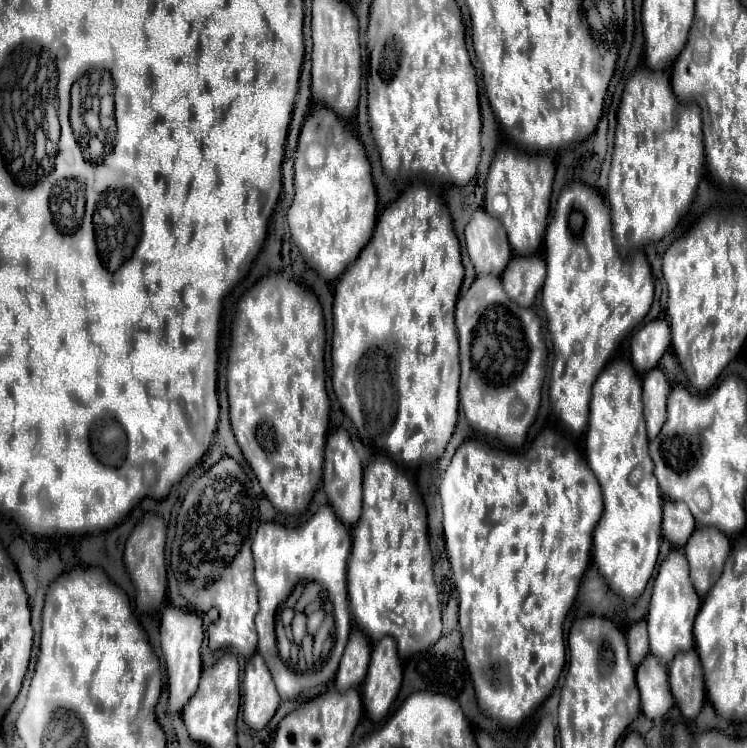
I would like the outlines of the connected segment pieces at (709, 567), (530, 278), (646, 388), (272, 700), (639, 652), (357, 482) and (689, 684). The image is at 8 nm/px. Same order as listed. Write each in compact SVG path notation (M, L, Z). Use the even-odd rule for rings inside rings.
M697 526L695 534L685 546L689 560L691 580L699 596L705 596L707 590L719 580L723 564L731 550L731 538L719 534L715 526Z
M515 256L507 264L507 270L503 272L501 280L513 302L517 302L519 306L531 306L537 296L537 290L543 286L545 276L547 268L541 256L531 258Z
M655 368L649 370L642 378L642 399L643 408L645 408L645 422L647 422L647 434L653 440L663 422L665 422L665 414L667 414L667 396L669 396L671 384L665 378L665 374Z
M255 652L247 660L241 690L243 690L245 724L253 730L263 728L275 714L281 698L279 698L273 678L271 678L271 672L267 670L267 664L263 662L259 652Z
M641 618L641 620L637 620L635 624L629 626L629 630L627 630L627 642L629 642L631 662L637 666L643 660L643 656L649 652L647 622L645 622L645 618Z
M339 428L329 434L325 446L325 466L323 466L323 488L329 496L331 506L335 508L337 516L343 524L353 526L361 514L361 500L363 500L363 466L355 452L351 434L345 428Z
M691 648L687 654L677 654L673 658L669 666L669 682L683 716L693 720L705 702L703 666L695 648Z

